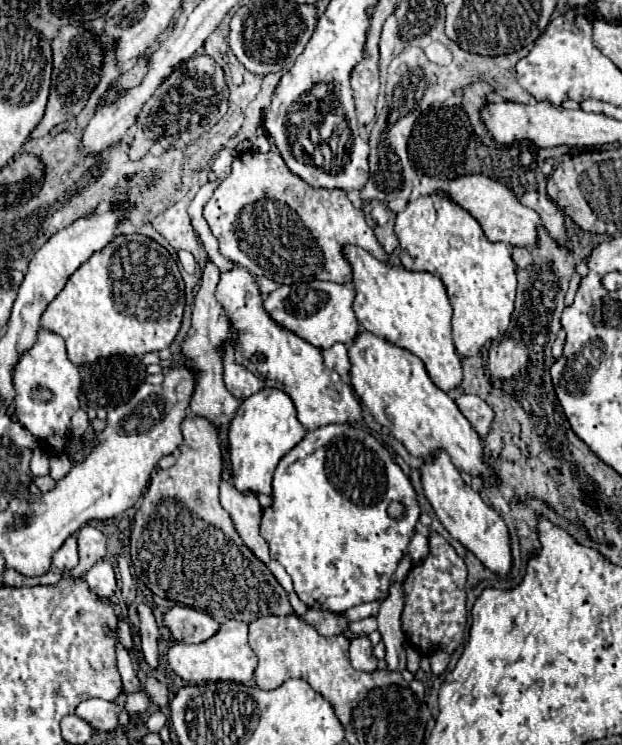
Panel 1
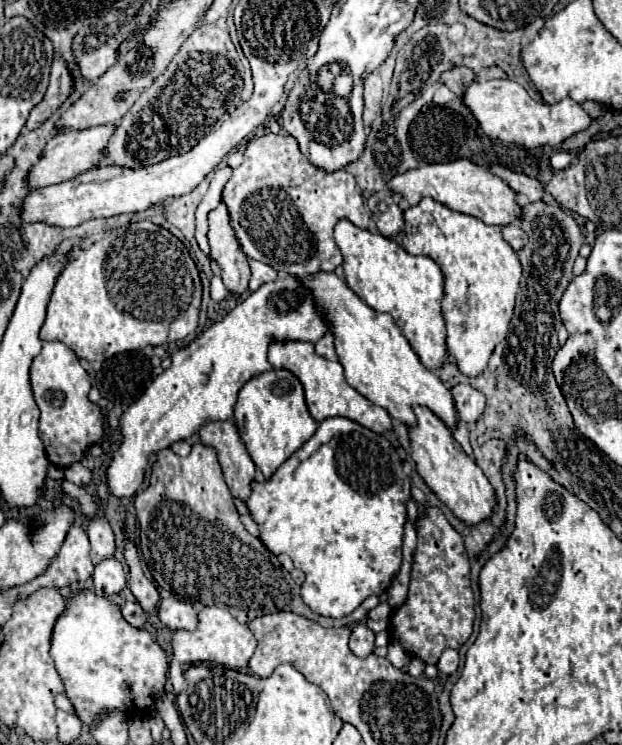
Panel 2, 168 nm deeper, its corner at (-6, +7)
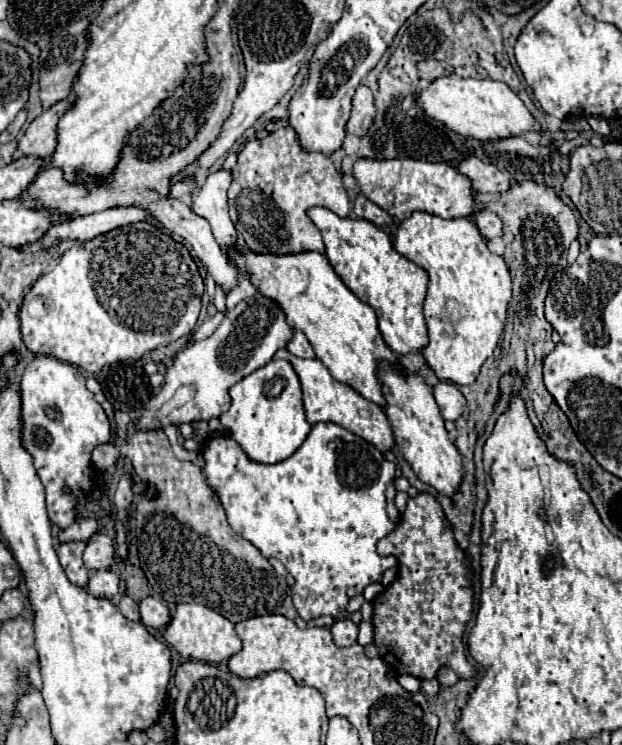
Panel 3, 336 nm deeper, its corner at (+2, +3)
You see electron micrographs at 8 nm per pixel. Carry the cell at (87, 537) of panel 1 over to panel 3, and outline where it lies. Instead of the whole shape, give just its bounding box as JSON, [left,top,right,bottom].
[83,533,115,571]

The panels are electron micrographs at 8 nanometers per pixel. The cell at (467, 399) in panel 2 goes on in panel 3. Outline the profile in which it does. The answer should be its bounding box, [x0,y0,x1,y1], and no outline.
[433,381,465,421]

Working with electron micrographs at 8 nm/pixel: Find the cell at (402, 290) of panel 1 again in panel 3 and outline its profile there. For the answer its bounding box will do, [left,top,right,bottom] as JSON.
[307,207,427,355]

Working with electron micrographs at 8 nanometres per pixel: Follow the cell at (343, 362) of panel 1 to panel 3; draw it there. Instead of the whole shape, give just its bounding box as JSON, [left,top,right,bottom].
[285,331,315,359]

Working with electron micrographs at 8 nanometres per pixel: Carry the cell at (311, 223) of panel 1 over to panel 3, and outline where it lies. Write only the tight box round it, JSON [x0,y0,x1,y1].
[229,127,349,255]

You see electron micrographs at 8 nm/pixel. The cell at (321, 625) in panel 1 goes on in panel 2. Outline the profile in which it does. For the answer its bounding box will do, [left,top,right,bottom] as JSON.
[135,443,379,627]

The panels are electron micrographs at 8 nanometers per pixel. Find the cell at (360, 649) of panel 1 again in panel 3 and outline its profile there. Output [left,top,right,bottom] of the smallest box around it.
[331,617,357,647]

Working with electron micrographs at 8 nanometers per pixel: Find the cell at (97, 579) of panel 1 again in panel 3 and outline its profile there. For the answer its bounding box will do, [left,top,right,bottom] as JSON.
[87,569,119,599]

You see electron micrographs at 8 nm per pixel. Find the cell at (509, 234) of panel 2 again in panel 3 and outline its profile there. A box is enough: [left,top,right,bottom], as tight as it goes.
[473,207,503,239]

